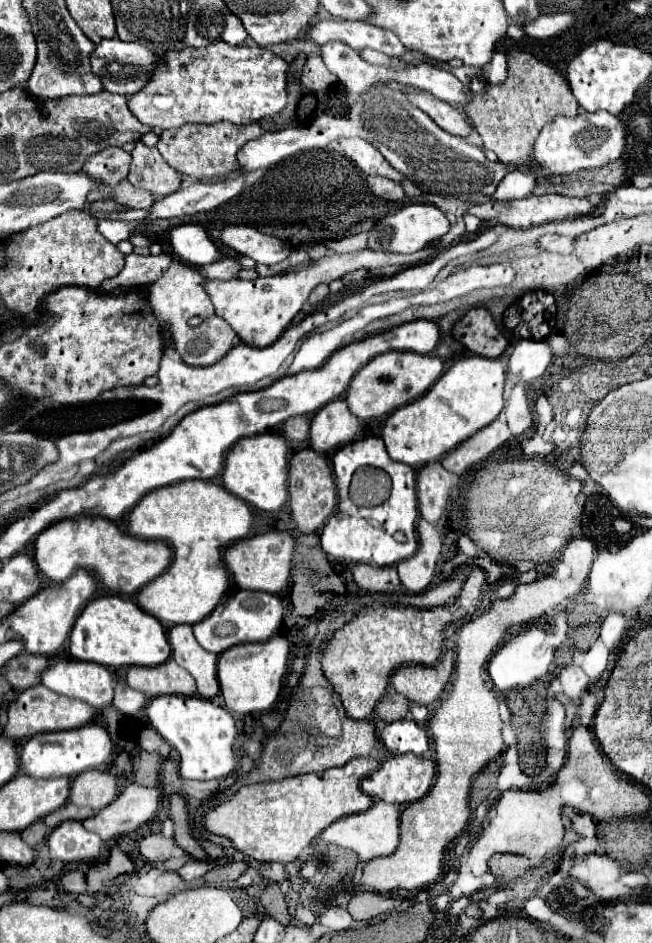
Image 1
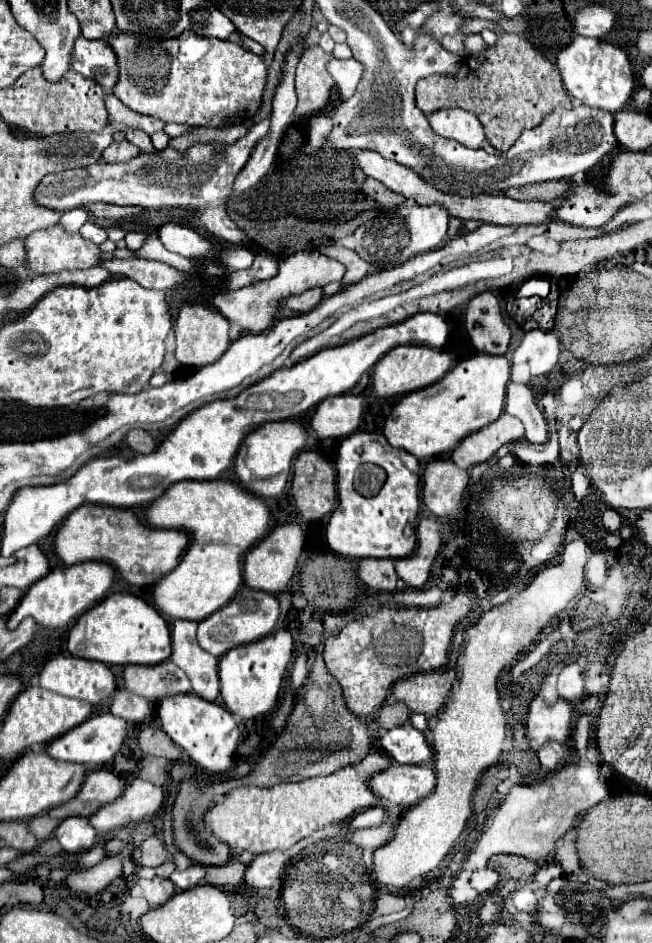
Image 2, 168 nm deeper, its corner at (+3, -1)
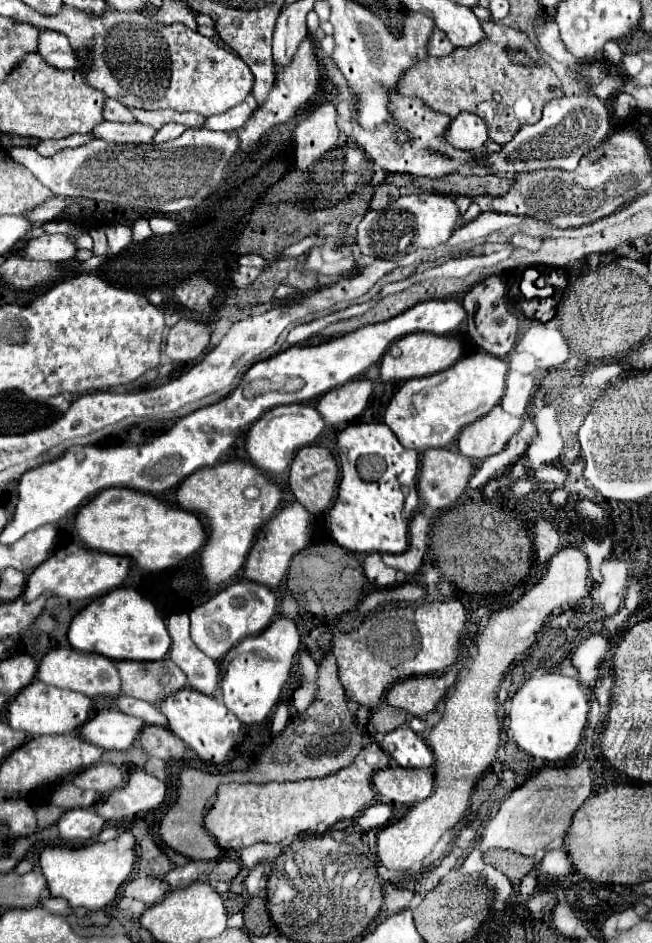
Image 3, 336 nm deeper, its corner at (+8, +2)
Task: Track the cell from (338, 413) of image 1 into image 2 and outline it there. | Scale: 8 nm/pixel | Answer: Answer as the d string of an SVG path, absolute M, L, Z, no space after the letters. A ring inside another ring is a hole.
M345 393L319 403L311 419L311 427L319 439L343 439L357 431L361 421L359 413L363 413L363 397Z

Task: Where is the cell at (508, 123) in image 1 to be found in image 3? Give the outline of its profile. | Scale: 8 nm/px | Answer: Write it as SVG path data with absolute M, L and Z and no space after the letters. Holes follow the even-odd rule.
M484 22L484 40L470 48L456 48L450 56L428 58L418 64L404 80L400 80L398 92L402 96L420 98L434 112L456 116L458 112L472 112L480 116L488 126L488 136L496 144L506 144L524 124L538 122L542 108L552 98L564 96L558 76L542 60L538 48L524 32L508 28L500 22ZM508 50L522 50L524 54L536 54L532 64L516 64Z

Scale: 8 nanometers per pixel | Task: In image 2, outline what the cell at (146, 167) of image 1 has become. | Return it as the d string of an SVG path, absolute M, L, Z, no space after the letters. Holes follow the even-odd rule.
M129 129L129 131L125 131L125 137L133 143L133 145L137 145L141 151L153 151L153 145L151 145L151 137L145 133L145 131L137 131L137 129Z

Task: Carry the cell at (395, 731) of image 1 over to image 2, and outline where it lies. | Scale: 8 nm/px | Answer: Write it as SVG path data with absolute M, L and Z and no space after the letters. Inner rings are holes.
M411 723L389 729L381 737L381 747L391 759L403 765L423 765L431 761L429 743L425 741L423 733L417 731Z

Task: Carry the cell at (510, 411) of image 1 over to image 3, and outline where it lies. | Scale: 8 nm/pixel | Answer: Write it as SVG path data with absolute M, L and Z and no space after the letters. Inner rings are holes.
M508 372L508 376L506 376L506 394L504 394L500 406L508 414L524 418L526 410L530 406L532 386L534 386L532 376L524 376L524 374L518 374L518 372Z

